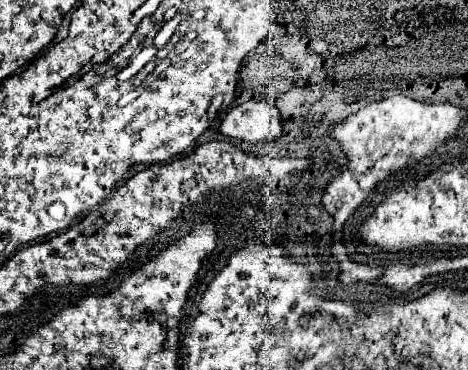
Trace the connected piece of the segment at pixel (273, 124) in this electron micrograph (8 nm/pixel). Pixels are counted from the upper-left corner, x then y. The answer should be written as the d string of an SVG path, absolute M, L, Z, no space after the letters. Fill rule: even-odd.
M247 101L227 113L219 131L227 137L247 143L259 143L265 139L277 139L283 131L283 119L279 109L263 101Z

